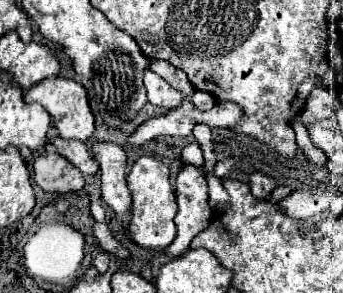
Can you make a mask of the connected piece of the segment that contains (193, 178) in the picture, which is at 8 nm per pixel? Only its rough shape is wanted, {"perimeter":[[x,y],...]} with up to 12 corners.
{"perimeter":[[180,160],[174,188],[178,236],[164,254],[178,258],[213,211],[198,166]]}

